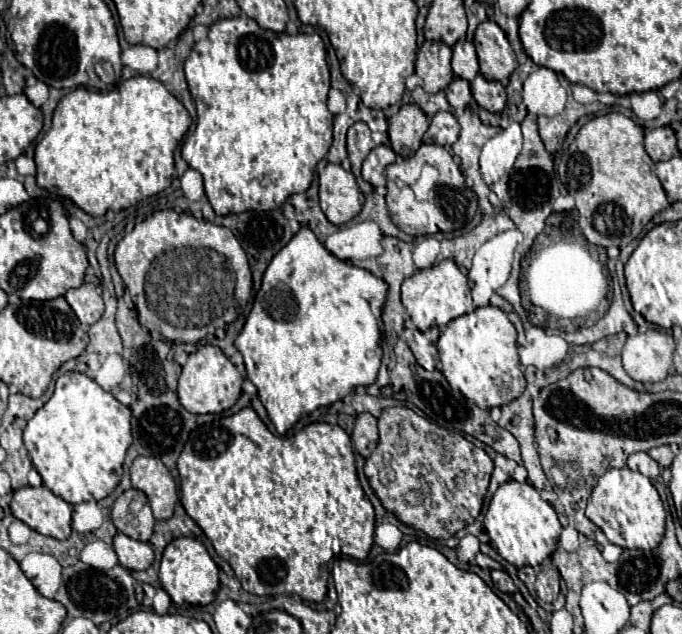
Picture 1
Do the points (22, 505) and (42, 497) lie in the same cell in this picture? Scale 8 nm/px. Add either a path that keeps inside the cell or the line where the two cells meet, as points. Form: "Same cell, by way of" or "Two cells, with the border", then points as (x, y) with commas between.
Same cell, by way of (23, 501)

